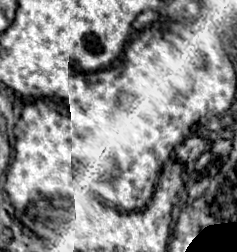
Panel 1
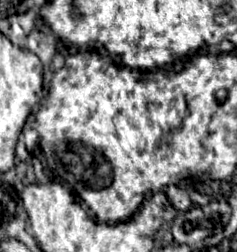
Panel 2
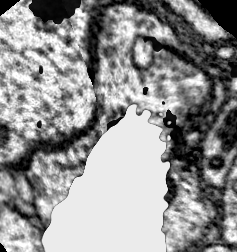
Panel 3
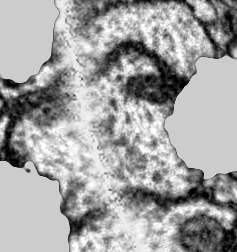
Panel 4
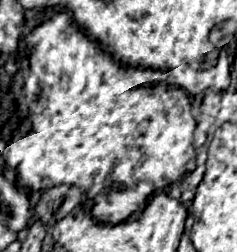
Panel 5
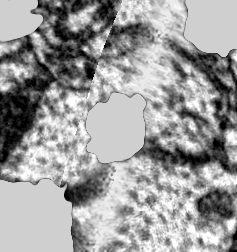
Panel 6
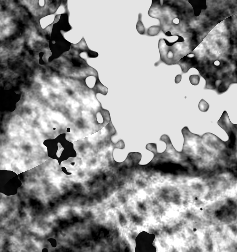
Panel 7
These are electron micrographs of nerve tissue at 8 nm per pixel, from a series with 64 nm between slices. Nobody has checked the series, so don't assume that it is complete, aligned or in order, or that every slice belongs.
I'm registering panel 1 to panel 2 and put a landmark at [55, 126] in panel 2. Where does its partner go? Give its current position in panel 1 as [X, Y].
[27, 185]

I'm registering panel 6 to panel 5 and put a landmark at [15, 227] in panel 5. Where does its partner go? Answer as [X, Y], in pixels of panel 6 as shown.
[28, 49]

